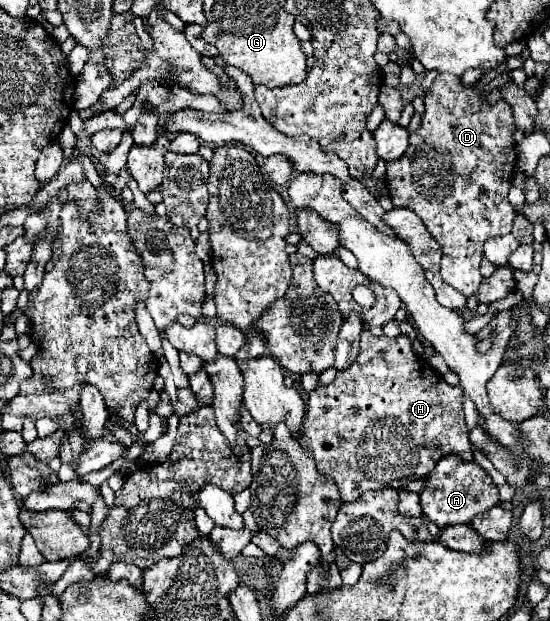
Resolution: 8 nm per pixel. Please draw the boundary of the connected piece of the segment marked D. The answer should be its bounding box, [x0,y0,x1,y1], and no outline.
[387,74,517,295]

